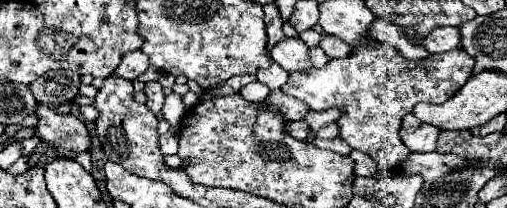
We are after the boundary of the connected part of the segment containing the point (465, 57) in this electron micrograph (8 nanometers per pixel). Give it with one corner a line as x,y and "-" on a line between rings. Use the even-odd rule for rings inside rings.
377,42
377,48
361,48
361,52
353,52
349,58
329,60
325,68
311,68
307,76
293,72
281,90
307,102
311,110
341,106
345,110
337,120
341,126
341,138
351,148
369,154
379,170
391,170
411,154
399,138
403,118
413,112
417,102
443,104
449,100
453,92
469,80
473,66
473,58
461,48
421,62
409,62
393,46

